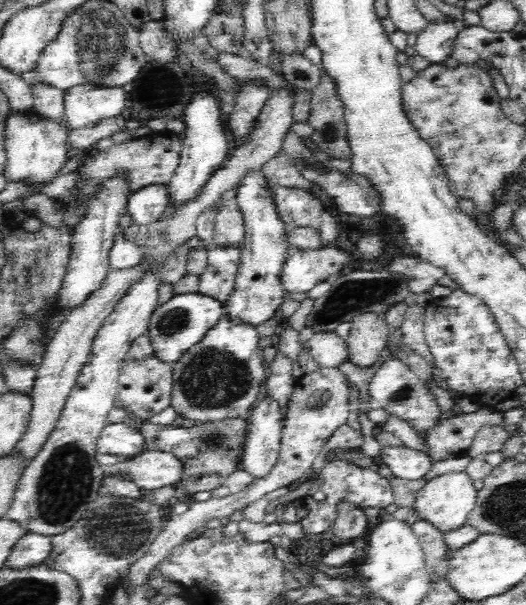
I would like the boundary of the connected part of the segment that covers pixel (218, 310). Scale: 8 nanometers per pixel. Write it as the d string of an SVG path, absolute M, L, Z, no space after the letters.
M187 292L173 294L164 304L159 305L152 314L148 331L155 348L154 356L174 364L188 348L191 348L205 333L215 326L215 322L225 313L225 304L205 293Z

